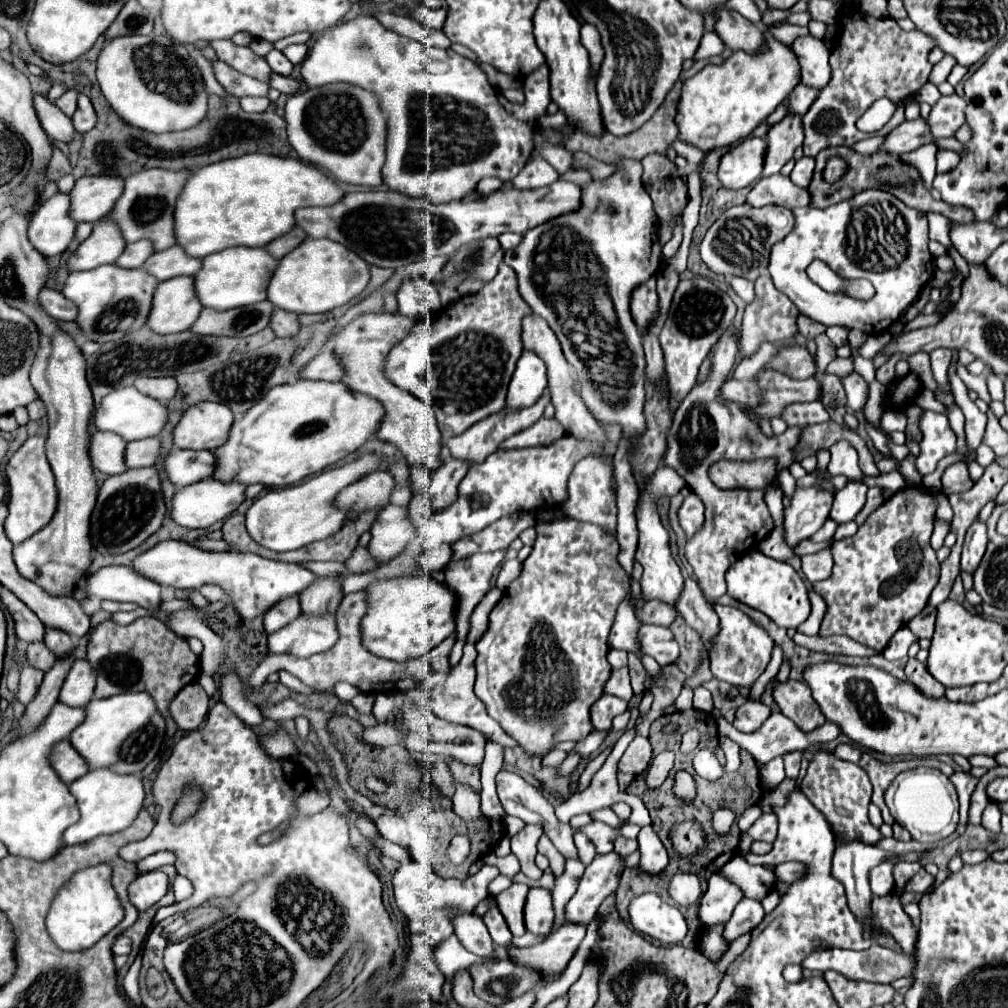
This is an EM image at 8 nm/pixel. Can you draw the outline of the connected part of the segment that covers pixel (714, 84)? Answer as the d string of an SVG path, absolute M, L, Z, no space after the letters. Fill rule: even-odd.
M771 38L767 42L765 52L757 52L757 54L733 52L721 64L707 64L695 76L691 76L683 82L681 100L677 106L679 136L685 142L699 146L703 152L707 152L711 148L719 148L719 146L731 146L731 144L747 138L759 122L763 122L783 100L787 100L789 92L799 82L801 82L801 68L799 68L799 60L797 60L797 54L793 52L791 44L783 44L777 38Z

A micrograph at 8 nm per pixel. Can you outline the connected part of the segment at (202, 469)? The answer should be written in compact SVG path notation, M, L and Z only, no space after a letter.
M171 450L165 458L165 472L169 482L175 488L189 486L203 478L209 478L213 472L215 456L209 450Z

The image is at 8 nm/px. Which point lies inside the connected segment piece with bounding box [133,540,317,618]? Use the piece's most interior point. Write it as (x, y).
(254, 584)

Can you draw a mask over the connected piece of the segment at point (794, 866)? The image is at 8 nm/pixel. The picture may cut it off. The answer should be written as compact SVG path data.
M785 862L785 864L777 866L775 872L777 872L779 880L793 882L793 880L799 880L801 876L805 876L805 864L801 864L801 862Z

